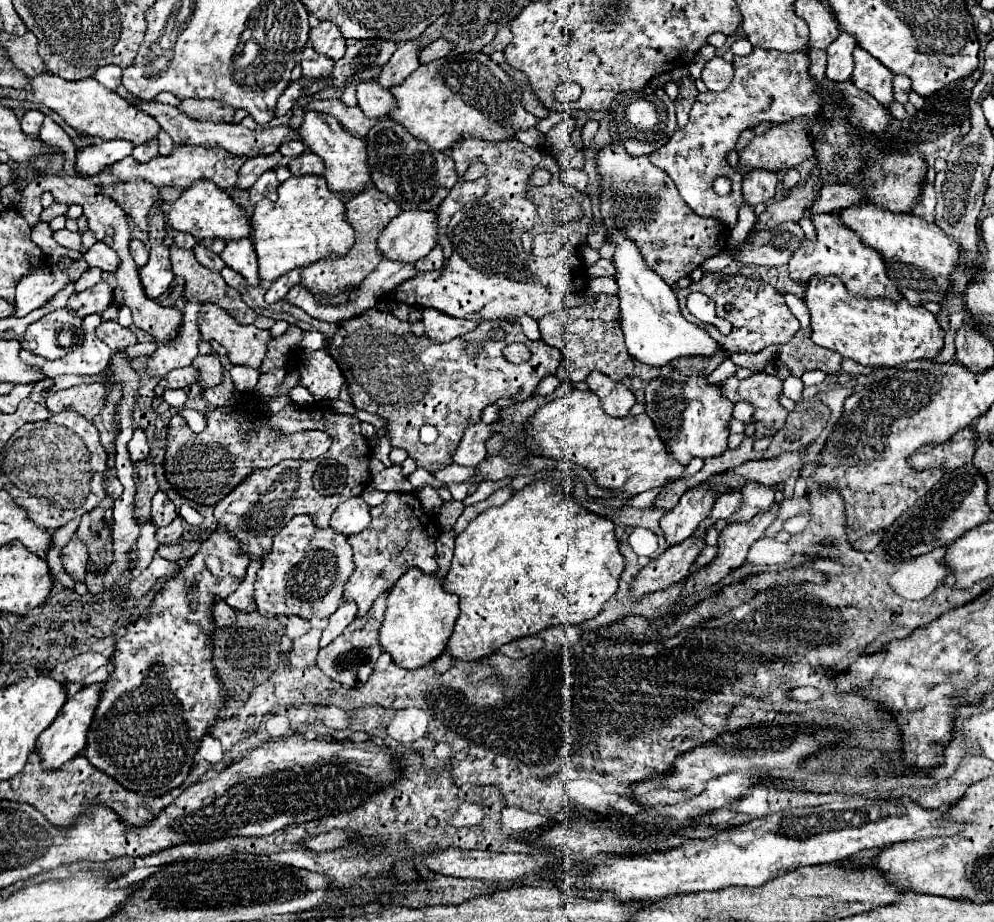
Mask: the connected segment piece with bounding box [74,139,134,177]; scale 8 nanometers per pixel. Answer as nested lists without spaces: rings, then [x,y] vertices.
[[[120,139],[114,141],[102,141],[100,145],[94,147],[82,147],[76,149],[76,173],[84,175],[84,177],[92,177],[98,175],[102,169],[106,169],[108,165],[128,157],[132,153],[132,143],[124,143]]]

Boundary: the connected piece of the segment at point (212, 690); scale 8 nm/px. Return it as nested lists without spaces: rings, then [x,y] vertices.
[[[222,527],[216,529],[200,545],[188,565],[162,585],[142,617],[128,625],[126,635],[116,641],[110,657],[114,669],[104,681],[100,703],[88,729],[84,757],[92,767],[118,781],[124,789],[146,793],[148,797],[162,797],[186,781],[194,765],[198,745],[202,737],[210,733],[210,727],[214,727],[218,711],[228,697],[226,687],[212,665],[212,607],[218,599],[226,601],[226,597],[238,589],[246,569],[248,555],[240,555],[240,543],[228,539],[228,531]]]

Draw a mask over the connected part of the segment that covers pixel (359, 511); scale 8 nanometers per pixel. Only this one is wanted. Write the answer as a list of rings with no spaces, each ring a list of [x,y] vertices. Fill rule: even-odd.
[[[352,497],[348,501],[344,501],[332,515],[330,527],[344,535],[350,537],[358,531],[362,531],[364,527],[368,527],[370,521],[370,511],[368,511],[368,503],[362,497]]]

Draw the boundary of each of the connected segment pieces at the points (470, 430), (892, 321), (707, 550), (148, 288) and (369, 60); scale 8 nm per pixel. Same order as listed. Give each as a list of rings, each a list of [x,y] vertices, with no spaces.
[[[478,421],[476,425],[470,425],[464,433],[464,439],[460,441],[458,449],[454,451],[454,463],[464,467],[476,467],[486,457],[486,441],[496,431],[492,425],[486,425],[484,421]]]
[[[812,277],[806,285],[804,303],[812,317],[812,341],[860,365],[898,369],[910,361],[934,359],[944,345],[944,331],[928,309],[912,307],[906,299],[888,301],[854,297],[836,277]]]
[[[706,545],[706,547],[700,551],[700,555],[696,557],[696,561],[694,561],[694,563],[696,563],[698,567],[704,567],[704,565],[708,565],[708,563],[710,563],[710,561],[716,557],[716,551],[718,551],[716,547],[710,547],[710,545]]]
[[[164,201],[156,203],[150,209],[148,223],[150,223],[150,261],[146,267],[140,269],[140,281],[144,287],[146,297],[158,299],[172,283],[174,273],[170,265],[170,249],[164,245],[164,233],[166,233],[166,221],[162,211]]]
[[[366,39],[366,41],[348,43],[344,57],[338,63],[334,63],[328,85],[344,87],[346,79],[354,77],[358,71],[386,65],[394,51],[396,51],[396,43],[386,43],[382,39]]]

